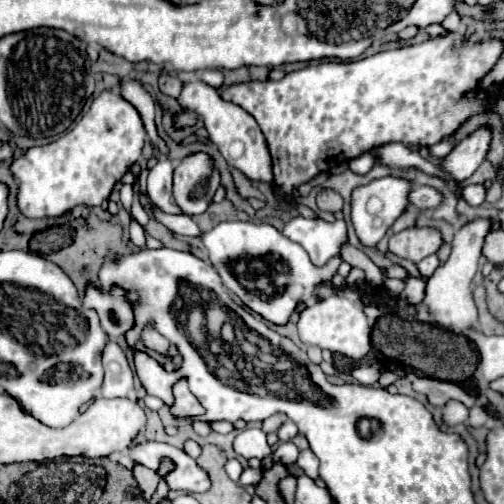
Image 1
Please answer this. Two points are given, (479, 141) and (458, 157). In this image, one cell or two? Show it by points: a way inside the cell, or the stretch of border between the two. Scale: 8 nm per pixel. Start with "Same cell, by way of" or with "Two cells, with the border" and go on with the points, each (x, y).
Same cell, by way of (469, 150)

